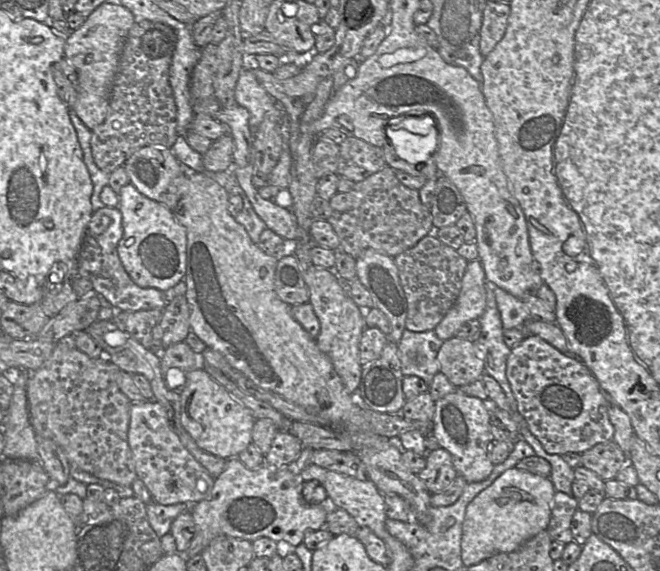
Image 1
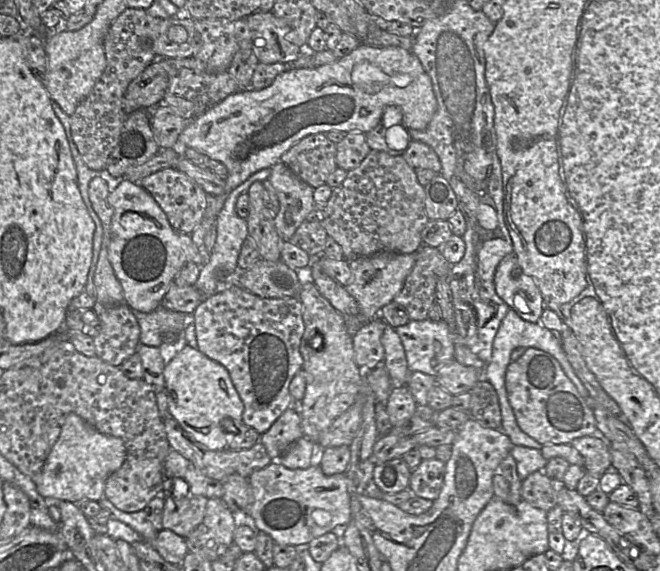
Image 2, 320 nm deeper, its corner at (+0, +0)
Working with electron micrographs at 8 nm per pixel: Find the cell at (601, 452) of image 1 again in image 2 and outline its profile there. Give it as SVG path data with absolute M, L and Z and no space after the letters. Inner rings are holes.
M591 435L574 439L570 444L583 456L583 468L587 473L600 478L611 467L611 454L606 439Z

